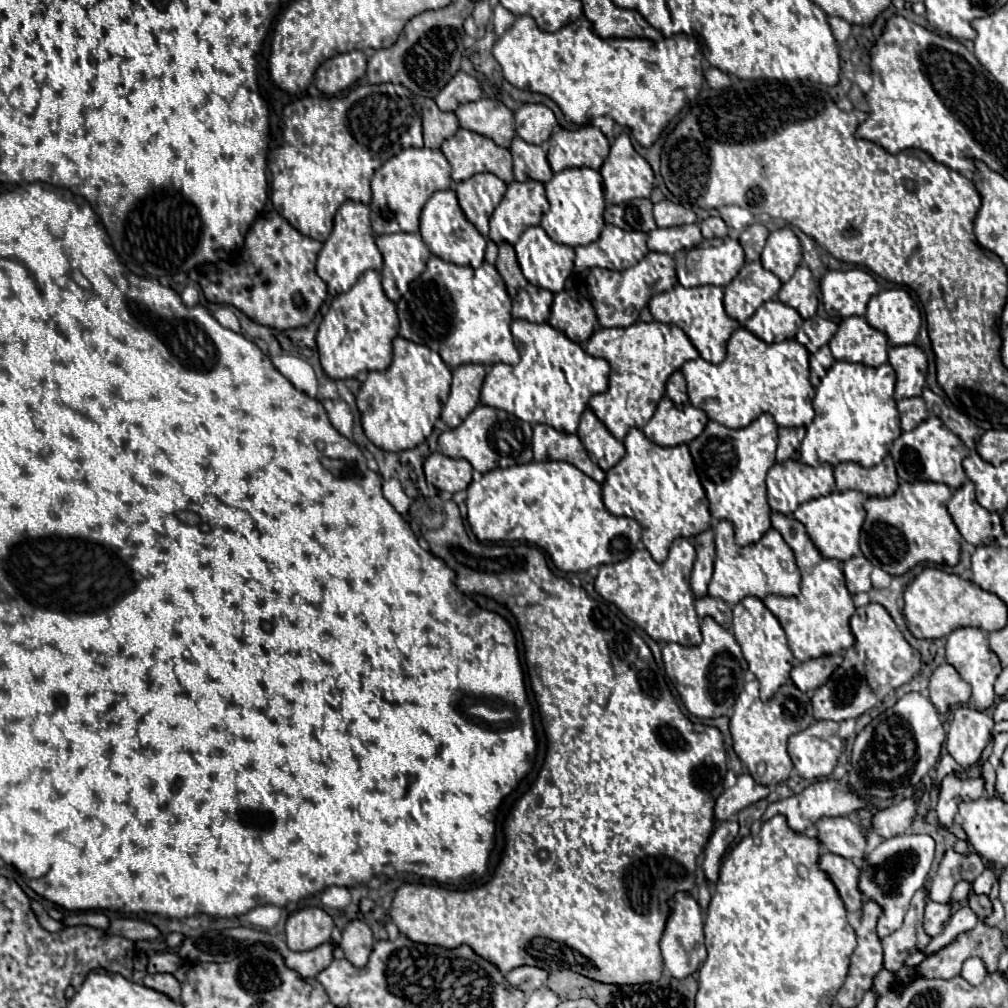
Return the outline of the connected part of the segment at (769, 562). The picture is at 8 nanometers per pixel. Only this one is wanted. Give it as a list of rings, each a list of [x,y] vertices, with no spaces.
[[[718,521],[712,527],[716,541],[716,561],[714,575],[708,585],[708,595],[722,599],[726,603],[738,603],[748,595],[764,599],[766,595],[794,597],[800,593],[800,571],[796,567],[794,553],[776,529],[770,529],[758,543],[748,547],[738,547],[734,543],[734,533],[730,521]]]

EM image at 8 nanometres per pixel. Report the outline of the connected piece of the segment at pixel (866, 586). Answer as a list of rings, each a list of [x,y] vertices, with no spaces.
[[[856,555],[850,561],[844,563],[844,575],[846,575],[846,587],[852,595],[862,593],[862,591],[870,591],[872,583],[870,583],[870,573],[872,573],[872,565],[870,561],[866,561],[866,557]]]

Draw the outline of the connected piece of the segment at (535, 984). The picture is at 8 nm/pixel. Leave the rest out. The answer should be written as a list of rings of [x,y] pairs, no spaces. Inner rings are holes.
[[[522,965],[522,967],[512,969],[512,971],[506,975],[506,979],[508,979],[508,983],[510,983],[512,987],[518,987],[518,989],[530,993],[530,991],[534,991],[534,989],[538,989],[540,985],[546,983],[548,973],[546,973],[544,969],[540,969],[540,967]]]

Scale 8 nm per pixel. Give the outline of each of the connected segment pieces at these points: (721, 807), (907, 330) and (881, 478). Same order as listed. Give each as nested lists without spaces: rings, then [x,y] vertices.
[[[748,773],[738,775],[738,781],[734,787],[726,789],[714,805],[714,819],[716,823],[728,819],[730,815],[736,815],[740,809],[764,799],[768,795],[768,787],[758,785]]]
[[[888,289],[868,303],[866,321],[888,337],[890,345],[912,345],[920,331],[918,305],[904,289]]]
[[[892,457],[872,469],[864,469],[856,463],[840,463],[834,467],[834,479],[838,491],[856,489],[868,497],[888,497],[898,489],[898,475]]]

